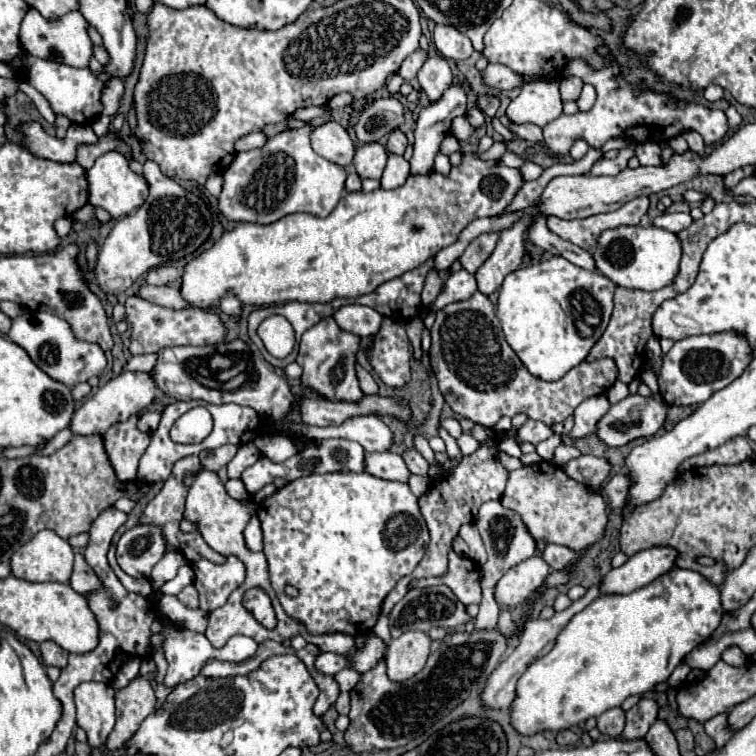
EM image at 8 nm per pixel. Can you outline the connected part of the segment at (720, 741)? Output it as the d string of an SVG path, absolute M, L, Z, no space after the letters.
M722 713L704 724L705 732L716 741L716 747L720 747L720 749L726 745L726 741L728 741L730 735L732 735L732 731L728 729L727 718L728 714Z

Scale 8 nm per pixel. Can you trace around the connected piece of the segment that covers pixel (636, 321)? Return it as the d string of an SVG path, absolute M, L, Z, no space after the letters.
M616 287L614 293L614 313L612 319L608 323L608 329L604 331L604 335L598 339L598 343L594 345L594 351L590 351L588 361L600 359L600 357L610 357L616 361L618 365L618 379L624 383L630 383L642 369L646 363L646 355L644 355L644 345L648 341L648 337L652 335L652 327L650 327L650 319L654 315L654 311L666 301L672 299L676 295L670 295L670 287L662 287L658 291L634 291L634 289L624 289L624 287Z

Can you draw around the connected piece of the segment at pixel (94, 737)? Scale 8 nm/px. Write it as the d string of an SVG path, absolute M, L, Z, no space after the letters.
M82 683L74 691L78 727L88 735L88 745L92 749L104 747L108 735L114 731L114 689L104 683Z

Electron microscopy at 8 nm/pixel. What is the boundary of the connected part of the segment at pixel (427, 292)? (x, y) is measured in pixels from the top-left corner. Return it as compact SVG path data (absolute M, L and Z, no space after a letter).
M435 268L430 270L430 273L426 276L421 293L422 304L425 306L430 304L441 293L443 286L444 283L439 277L438 271Z

